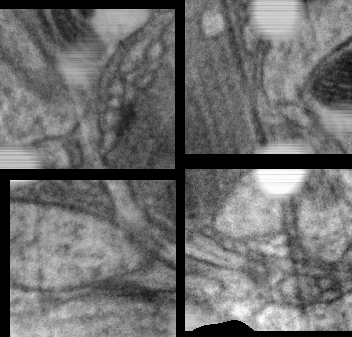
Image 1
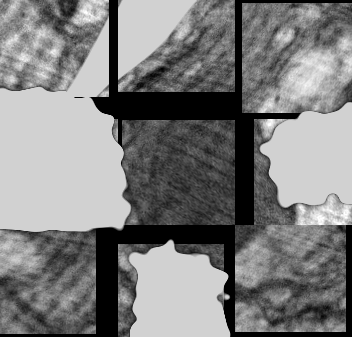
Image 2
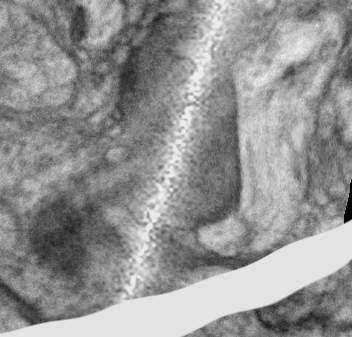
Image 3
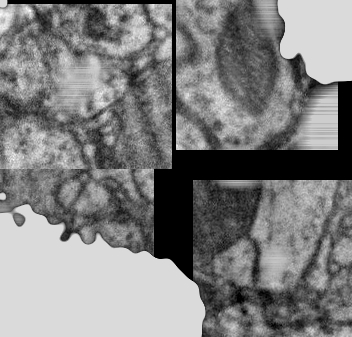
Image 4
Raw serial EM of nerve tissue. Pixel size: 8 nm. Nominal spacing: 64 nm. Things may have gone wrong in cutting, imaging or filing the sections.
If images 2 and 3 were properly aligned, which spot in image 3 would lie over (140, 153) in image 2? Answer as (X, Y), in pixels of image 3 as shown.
(134, 140)

